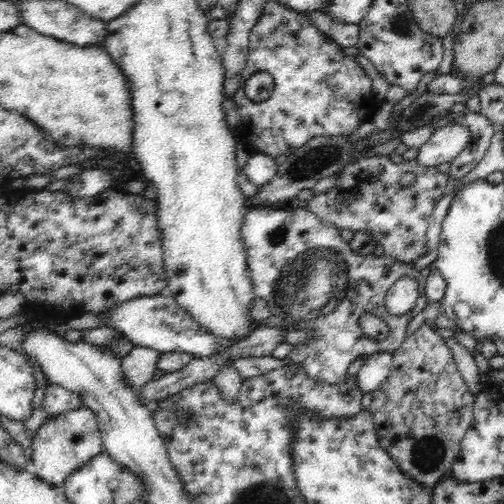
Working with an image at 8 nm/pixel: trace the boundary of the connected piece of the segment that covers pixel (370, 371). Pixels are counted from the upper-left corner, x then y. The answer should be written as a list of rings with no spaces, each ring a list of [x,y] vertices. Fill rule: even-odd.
[[[378,351],[371,354],[365,360],[362,368],[358,371],[356,383],[358,387],[366,392],[374,392],[382,381],[390,376],[393,366],[393,353],[388,351]]]

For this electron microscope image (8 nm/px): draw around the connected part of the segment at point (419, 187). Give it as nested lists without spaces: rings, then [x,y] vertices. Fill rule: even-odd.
[[[378,155],[360,159],[357,163],[346,167],[338,184],[324,195],[318,194],[309,201],[309,206],[306,208],[314,211],[323,222],[334,224],[341,233],[353,233],[356,230],[370,233],[371,239],[382,246],[384,255],[406,264],[426,254],[423,244],[429,218],[436,201],[441,197],[446,181],[447,174],[440,173],[436,167],[424,168],[415,159],[394,163],[388,159],[388,156]],[[410,173],[414,174],[411,185],[402,185],[400,180],[405,174]]]

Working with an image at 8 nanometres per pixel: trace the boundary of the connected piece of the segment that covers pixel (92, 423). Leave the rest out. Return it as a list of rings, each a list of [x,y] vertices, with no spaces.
[[[78,407],[58,416],[47,419],[46,423],[37,430],[37,435],[30,448],[34,450],[30,469],[34,474],[48,481],[51,486],[63,486],[64,480],[70,473],[82,468],[90,458],[103,451],[98,423],[94,414],[87,408]]]

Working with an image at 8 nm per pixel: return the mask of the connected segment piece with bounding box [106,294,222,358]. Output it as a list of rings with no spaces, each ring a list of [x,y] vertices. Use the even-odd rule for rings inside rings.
[[[156,294],[154,296],[142,296],[124,304],[118,304],[114,308],[108,308],[106,311],[113,311],[111,316],[112,325],[122,331],[127,336],[128,341],[134,347],[151,348],[156,352],[172,353],[180,352],[193,355],[195,357],[209,357],[219,353],[222,349],[216,349],[216,337],[208,334],[203,328],[187,313],[171,296],[162,296]]]

